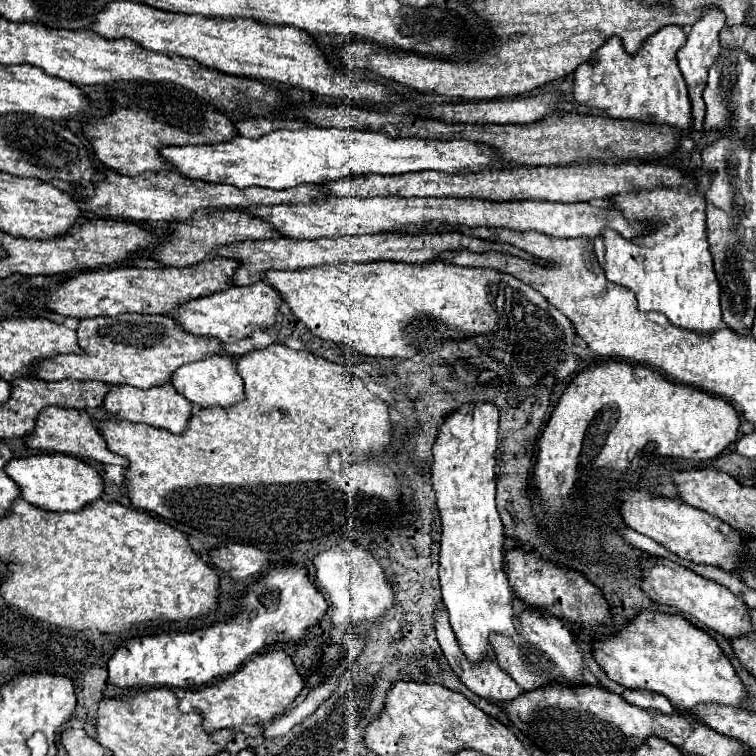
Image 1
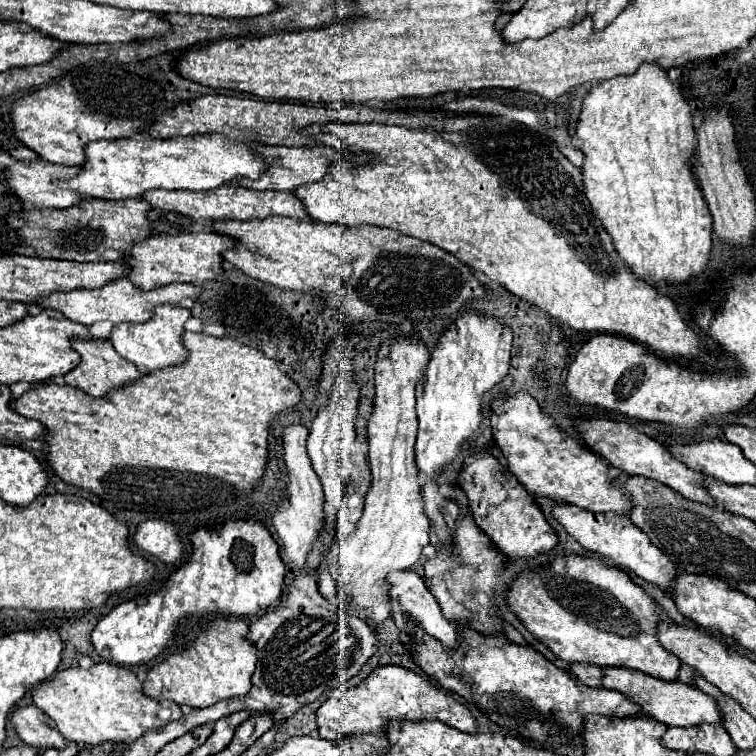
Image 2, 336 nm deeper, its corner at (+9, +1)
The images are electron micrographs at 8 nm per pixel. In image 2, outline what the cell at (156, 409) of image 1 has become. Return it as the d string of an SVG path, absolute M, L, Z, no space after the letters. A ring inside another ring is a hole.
M74 337L74 339L70 339L70 341L72 341L74 349L76 349L78 355L80 355L80 363L78 363L78 367L74 367L74 371L70 371L70 373L64 375L64 381L66 381L68 385L86 391L86 393L92 395L92 397L104 397L110 389L122 387L124 383L130 383L130 381L136 381L136 379L142 377L142 373L138 371L138 367L134 367L134 363L126 361L124 357L120 357L120 355L114 351L114 347L112 347L112 343L110 343L108 339L102 341L102 339L82 339L82 337Z

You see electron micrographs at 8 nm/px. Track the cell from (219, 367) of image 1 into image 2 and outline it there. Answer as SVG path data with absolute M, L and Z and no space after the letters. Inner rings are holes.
M162 305L158 311L154 311L154 319L148 319L146 323L118 323L112 327L110 343L114 349L128 361L132 361L136 367L140 367L142 373L172 367L178 363L184 363L186 349L182 345L182 333L184 333L184 321L190 317L190 311L184 307L170 307Z

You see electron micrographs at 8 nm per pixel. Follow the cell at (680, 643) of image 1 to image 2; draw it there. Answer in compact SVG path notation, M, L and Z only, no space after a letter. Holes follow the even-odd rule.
M568 553L556 557L550 565L540 565L532 571L522 571L510 583L510 591L506 597L512 613L522 621L522 625L556 657L566 663L592 663L598 667L630 667L638 669L646 675L674 681L678 677L680 661L668 653L656 639L658 621L662 619L662 607L638 587L628 573L622 569L604 565L604 561L594 557L580 557L576 553Z

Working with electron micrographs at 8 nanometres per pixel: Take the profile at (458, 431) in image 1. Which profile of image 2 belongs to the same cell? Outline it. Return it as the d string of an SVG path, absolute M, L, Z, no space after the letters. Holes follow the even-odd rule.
M476 311L460 315L440 337L438 345L430 353L430 361L416 389L416 411L418 411L418 441L416 441L416 463L420 473L426 475L422 487L424 511L430 517L432 527L438 533L440 545L450 545L450 533L440 513L444 497L438 491L438 473L460 453L464 441L474 439L476 429L482 421L480 399L508 373L508 357L512 349L512 331L496 317L478 315Z

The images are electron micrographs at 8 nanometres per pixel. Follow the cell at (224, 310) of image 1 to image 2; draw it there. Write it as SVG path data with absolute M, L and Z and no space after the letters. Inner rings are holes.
M122 277L122 279L114 279L112 283L100 287L100 289L78 289L78 291L60 291L58 295L48 295L46 299L42 299L42 303L38 303L40 309L54 309L60 311L62 315L66 315L70 321L78 321L82 325L92 325L98 321L110 321L110 323L144 323L152 317L152 309L162 305L162 303L172 303L178 305L184 297L196 299L196 295L202 289L190 283L182 283L182 285L166 285L166 287L158 287L152 291L140 291L136 289L130 279Z

